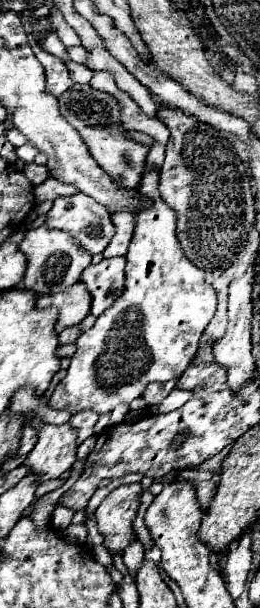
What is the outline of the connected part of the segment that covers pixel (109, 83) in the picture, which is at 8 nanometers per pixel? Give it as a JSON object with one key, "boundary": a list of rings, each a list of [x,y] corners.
{"boundary":[[[97,71],[97,73],[93,75],[93,79],[91,79],[89,85],[95,87],[95,89],[101,89],[103,93],[109,93],[109,95],[115,97],[117,101],[121,101],[121,99],[125,97],[125,93],[117,87],[115,77],[113,77],[109,71]]]}

